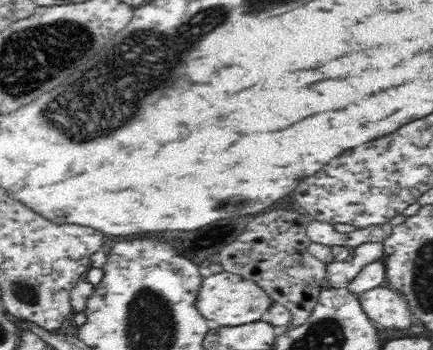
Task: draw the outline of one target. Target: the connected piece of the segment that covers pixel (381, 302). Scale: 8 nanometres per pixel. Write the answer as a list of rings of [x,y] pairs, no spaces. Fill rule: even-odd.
[[[385,285],[360,293],[358,299],[366,315],[383,328],[409,328],[414,320],[404,295]]]

